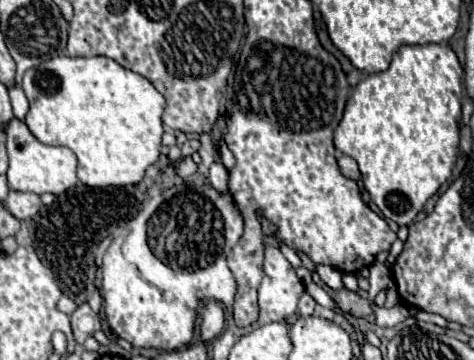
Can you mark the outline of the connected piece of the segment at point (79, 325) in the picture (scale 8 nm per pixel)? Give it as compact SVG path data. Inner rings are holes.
M88 302L80 304L74 314L70 316L72 320L72 332L74 332L74 338L78 344L84 344L86 338L90 338L98 328L100 328L100 318L98 314L94 314L88 306Z

